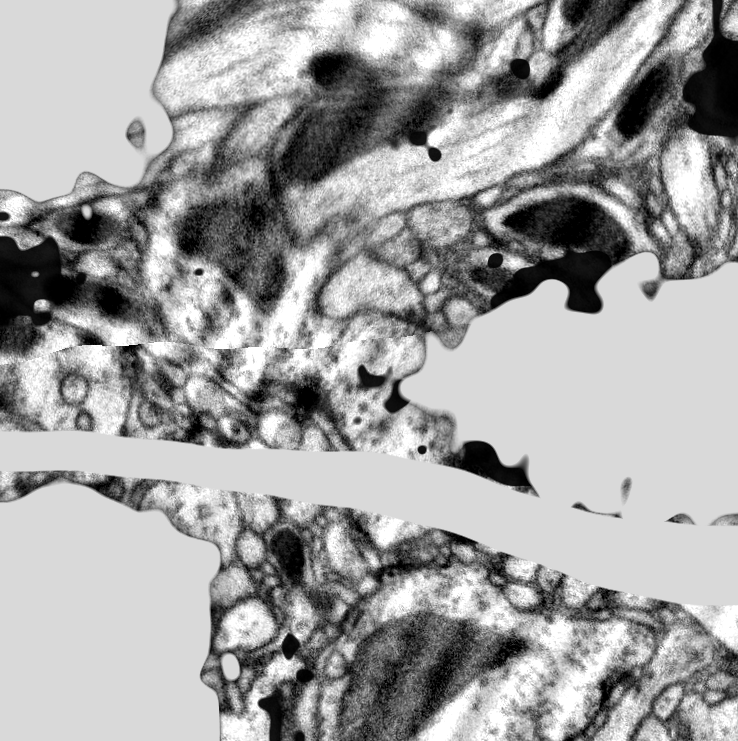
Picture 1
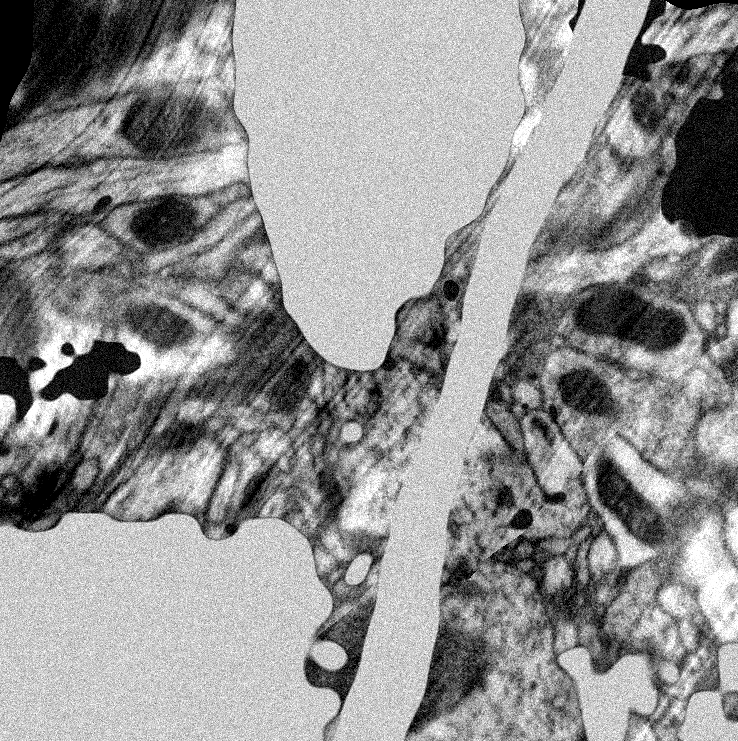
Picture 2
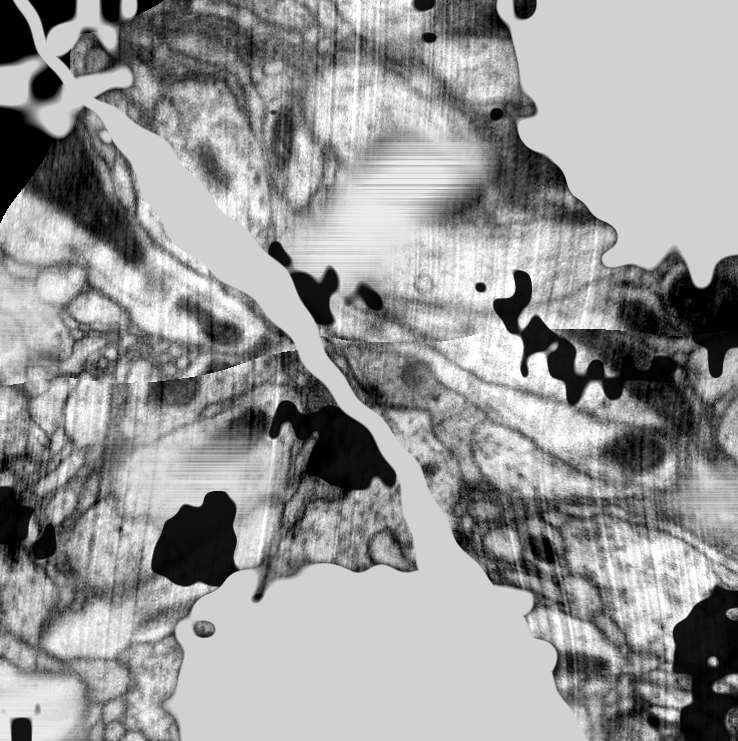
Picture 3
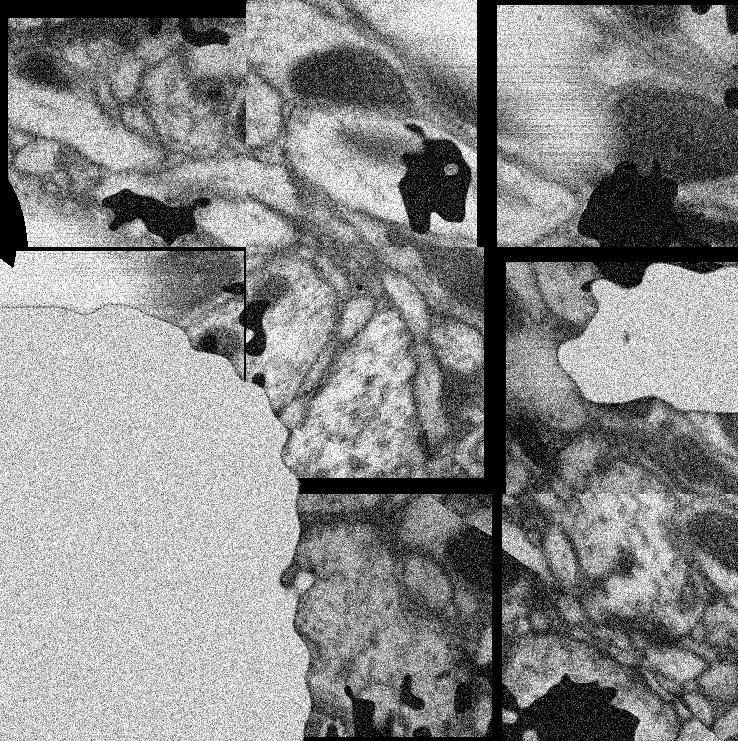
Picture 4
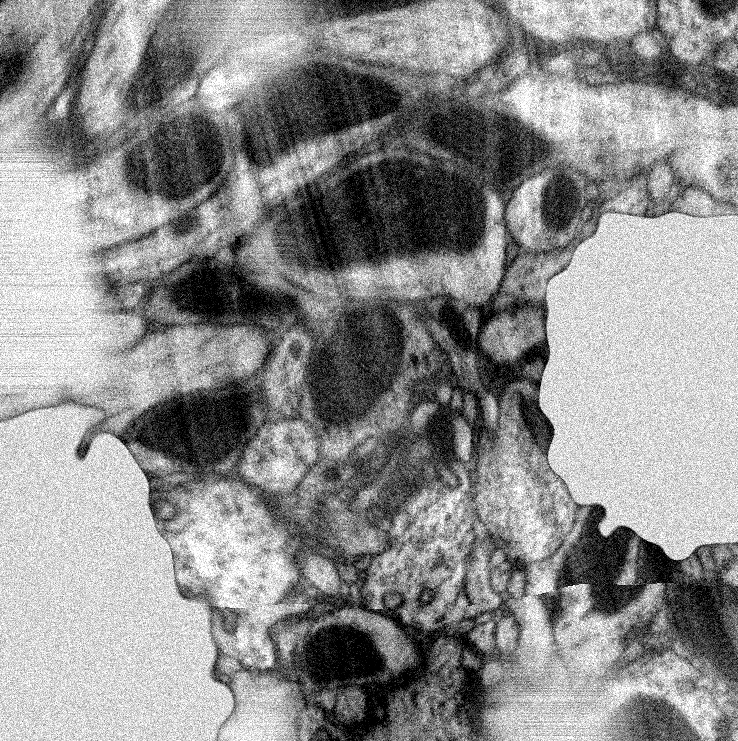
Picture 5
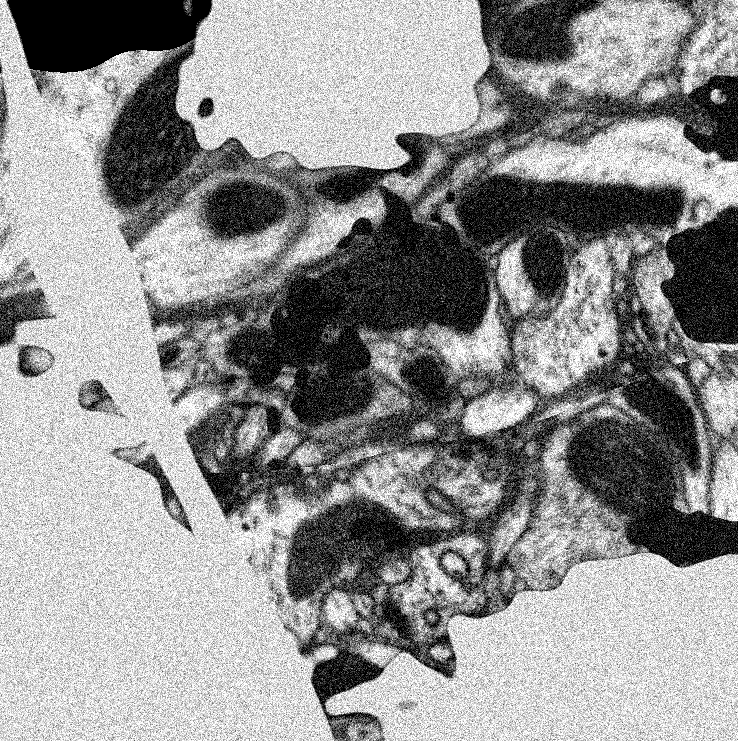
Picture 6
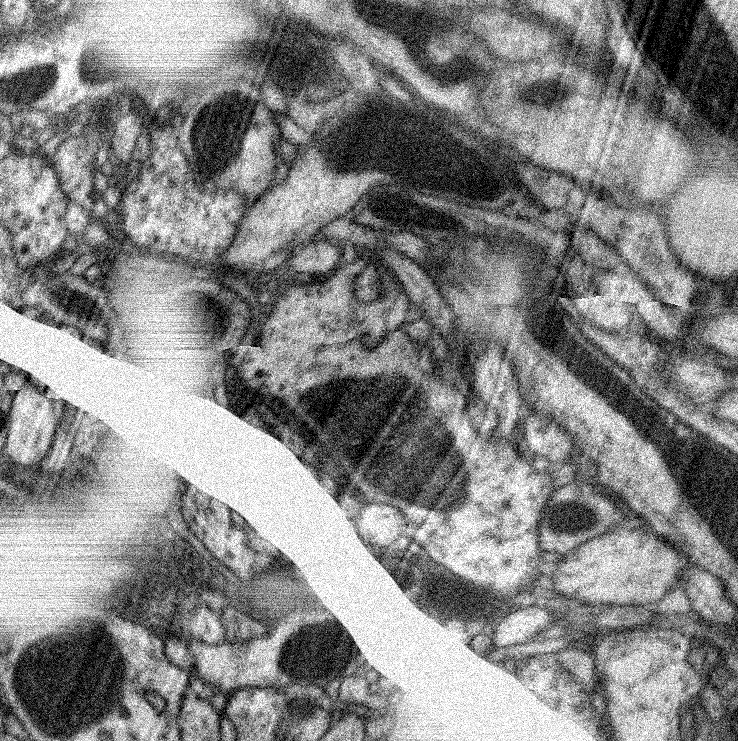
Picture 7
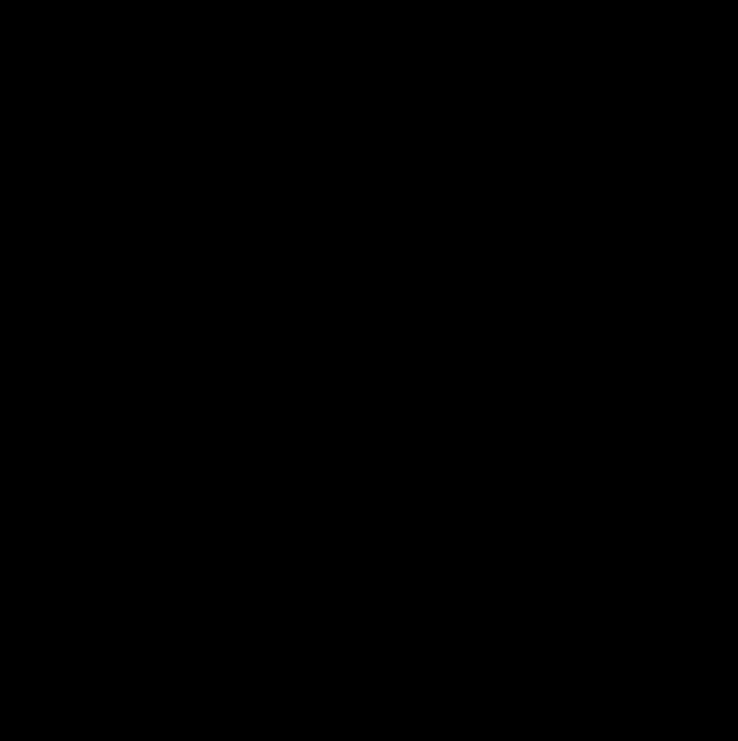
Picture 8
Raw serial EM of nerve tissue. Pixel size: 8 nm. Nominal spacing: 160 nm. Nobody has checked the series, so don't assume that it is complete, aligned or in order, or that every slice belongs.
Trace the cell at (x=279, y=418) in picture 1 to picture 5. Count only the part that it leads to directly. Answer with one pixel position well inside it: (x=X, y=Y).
(x=321, y=571)

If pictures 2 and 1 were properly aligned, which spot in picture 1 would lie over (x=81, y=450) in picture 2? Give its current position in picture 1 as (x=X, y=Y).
(x=128, y=410)

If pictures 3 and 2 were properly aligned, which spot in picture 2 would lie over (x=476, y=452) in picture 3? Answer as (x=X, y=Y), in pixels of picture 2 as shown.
(x=319, y=375)

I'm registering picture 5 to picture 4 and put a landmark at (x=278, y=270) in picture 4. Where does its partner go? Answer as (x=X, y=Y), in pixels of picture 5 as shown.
(x=516, y=389)

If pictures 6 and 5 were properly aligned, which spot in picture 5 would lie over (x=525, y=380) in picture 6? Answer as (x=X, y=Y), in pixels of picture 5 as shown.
(x=520, y=323)

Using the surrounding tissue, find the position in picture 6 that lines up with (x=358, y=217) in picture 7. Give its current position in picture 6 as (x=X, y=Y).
(x=431, y=376)

